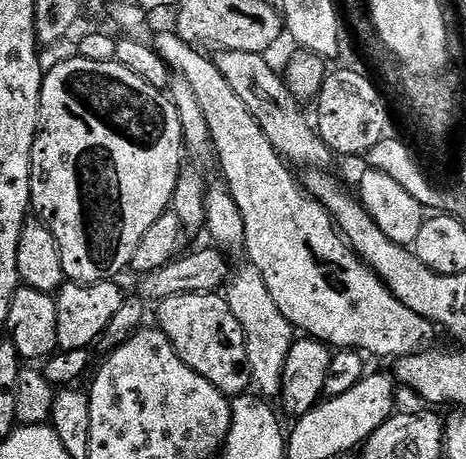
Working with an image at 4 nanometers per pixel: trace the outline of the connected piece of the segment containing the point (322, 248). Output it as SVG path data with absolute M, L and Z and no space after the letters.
M177 32L162 33L152 45L157 50L159 56L166 61L166 66L173 71L184 82L188 83L188 87L192 87L192 91L196 95L197 101L200 103L200 111L204 111L204 119L208 119L208 131L210 132L210 143L213 152L218 152L218 165L222 168L222 177L225 188L229 189L232 199L236 199L236 207L240 207L240 215L244 215L244 253L247 253L249 264L256 267L256 271L260 271L260 275L264 279L264 287L268 287L268 295L272 295L272 300L276 302L276 307L280 307L280 315L284 315L284 319L288 319L288 323L293 325L299 334L305 335L307 338L322 341L325 345L333 347L335 350L352 349L361 351L363 354L371 353L374 357L394 357L393 359L401 359L411 357L413 353L420 353L431 348L430 345L434 341L434 333L436 334L436 326L428 319L424 319L420 315L416 315L416 311L408 311L408 307L404 307L404 303L400 303L400 299L396 299L396 295L392 295L392 291L388 291L388 287L384 284L372 270L367 267L362 260L359 259L357 253L346 244L346 238L342 236L337 225L331 220L330 214L323 208L318 201L314 200L305 188L293 177L291 166L287 164L284 158L272 147L272 143L268 139L268 135L264 135L264 131L260 131L260 123L256 123L256 119L252 119L252 111L248 111L248 107L244 107L244 103L240 99L240 95L236 95L236 91L232 91L232 86L228 84L228 79L224 79L224 75L220 75L220 71L216 67L216 63L209 56L206 58L201 48L190 45L179 37Z

